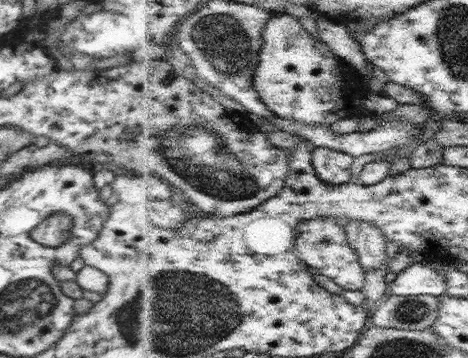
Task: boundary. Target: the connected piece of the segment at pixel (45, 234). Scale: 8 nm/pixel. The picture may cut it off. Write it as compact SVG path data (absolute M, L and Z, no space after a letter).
M62 212L51 213L31 231L31 238L40 245L56 247L71 238L72 216Z

